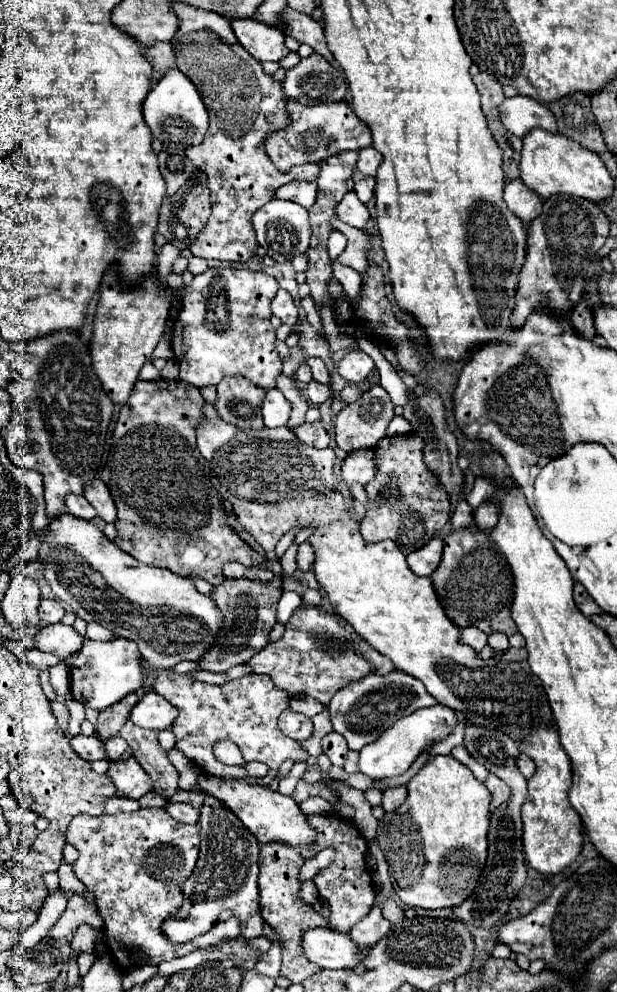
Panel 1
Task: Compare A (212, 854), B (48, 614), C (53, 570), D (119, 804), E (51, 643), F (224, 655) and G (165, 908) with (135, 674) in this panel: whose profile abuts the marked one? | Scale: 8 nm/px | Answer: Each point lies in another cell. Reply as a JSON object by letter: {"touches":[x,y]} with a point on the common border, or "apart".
{"A":"apart","B":"apart","C":{"touches":[134,643]},"D":"apart","E":{"touches":[81,647]},"F":"apart","G":"apart"}

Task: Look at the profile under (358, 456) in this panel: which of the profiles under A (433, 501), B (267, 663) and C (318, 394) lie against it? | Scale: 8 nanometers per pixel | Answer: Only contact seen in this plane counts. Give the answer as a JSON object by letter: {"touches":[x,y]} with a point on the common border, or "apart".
{"A":{"touches":[375,467]},"B":"apart","C":"apart"}

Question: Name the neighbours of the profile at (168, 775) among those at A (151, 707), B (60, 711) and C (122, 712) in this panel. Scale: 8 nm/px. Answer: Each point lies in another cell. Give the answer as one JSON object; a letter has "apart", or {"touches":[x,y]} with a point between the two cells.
{"A":{"touches":[142,726]},"B":"apart","C":{"touches":[121,726]}}

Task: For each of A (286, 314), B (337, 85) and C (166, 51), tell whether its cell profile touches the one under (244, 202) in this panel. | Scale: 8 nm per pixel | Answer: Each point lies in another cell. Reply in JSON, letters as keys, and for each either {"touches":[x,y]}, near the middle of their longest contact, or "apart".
{"A":"apart","B":{"touches":[283,90]},"C":{"touches":[173,53]}}

